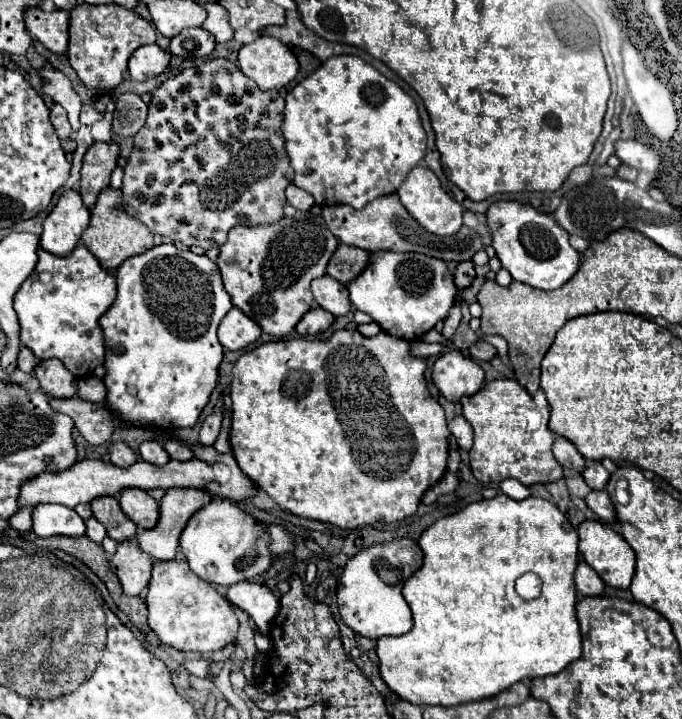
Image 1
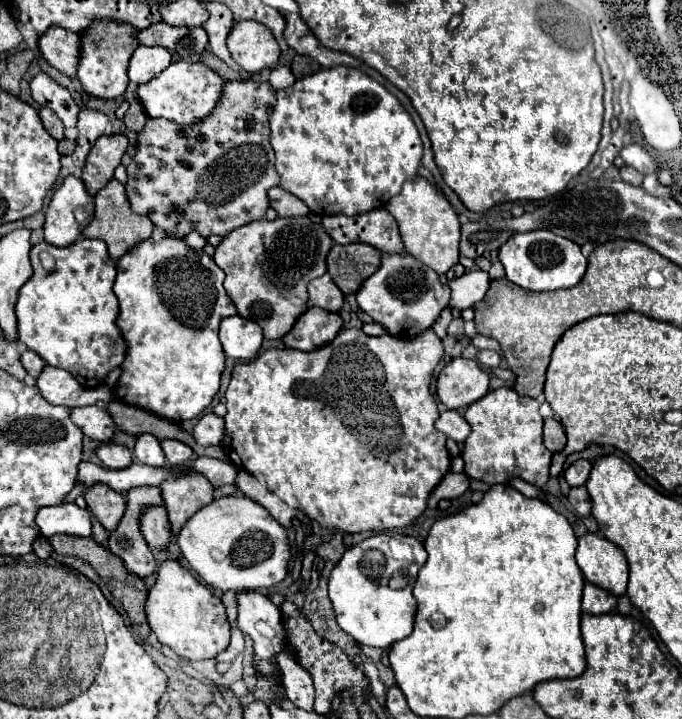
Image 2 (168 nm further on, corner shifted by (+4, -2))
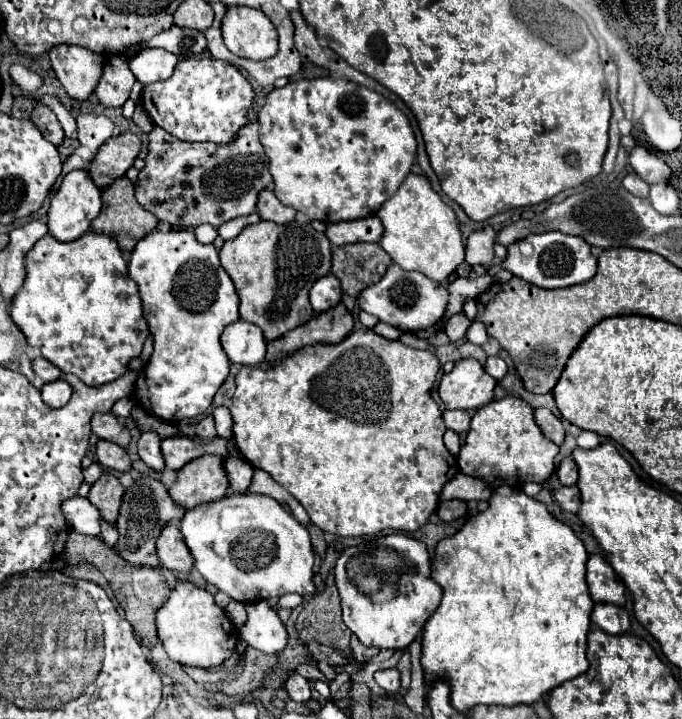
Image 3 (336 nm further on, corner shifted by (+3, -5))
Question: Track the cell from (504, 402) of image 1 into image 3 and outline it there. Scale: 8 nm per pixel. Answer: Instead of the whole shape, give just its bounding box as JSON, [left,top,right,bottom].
[457,397,559,487]

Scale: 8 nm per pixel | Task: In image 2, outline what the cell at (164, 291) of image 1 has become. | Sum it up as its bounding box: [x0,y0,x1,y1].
[114,238,236,424]

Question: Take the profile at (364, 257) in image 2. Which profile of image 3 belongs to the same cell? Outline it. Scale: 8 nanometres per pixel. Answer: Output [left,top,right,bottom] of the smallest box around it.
[331,243,391,297]

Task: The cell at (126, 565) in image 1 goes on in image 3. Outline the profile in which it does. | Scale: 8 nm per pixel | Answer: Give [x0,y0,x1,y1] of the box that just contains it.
[115,475,185,567]

